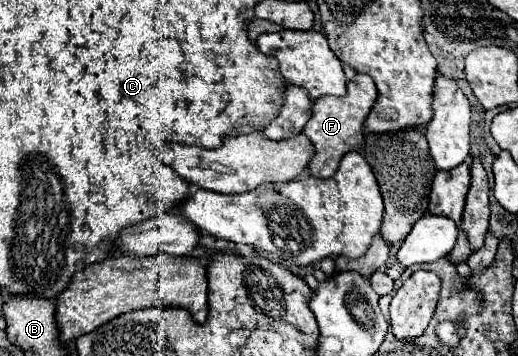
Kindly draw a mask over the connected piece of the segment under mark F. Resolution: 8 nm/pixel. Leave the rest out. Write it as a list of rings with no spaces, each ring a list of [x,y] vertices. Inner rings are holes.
[[[357,73],[353,81],[347,83],[347,95],[343,97],[319,97],[313,103],[313,115],[303,127],[303,133],[311,139],[315,155],[309,161],[309,171],[313,177],[329,179],[335,175],[339,161],[345,153],[363,147],[363,123],[377,99],[377,87],[369,75]]]

